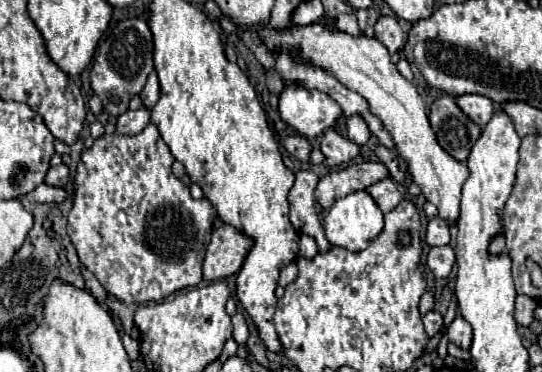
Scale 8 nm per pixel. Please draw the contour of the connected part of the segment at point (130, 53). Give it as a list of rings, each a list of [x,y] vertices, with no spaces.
[[[127,18],[107,32],[99,42],[99,50],[91,68],[91,88],[103,100],[105,112],[121,116],[127,112],[129,100],[141,92],[149,72],[153,70],[153,38],[143,18]]]

